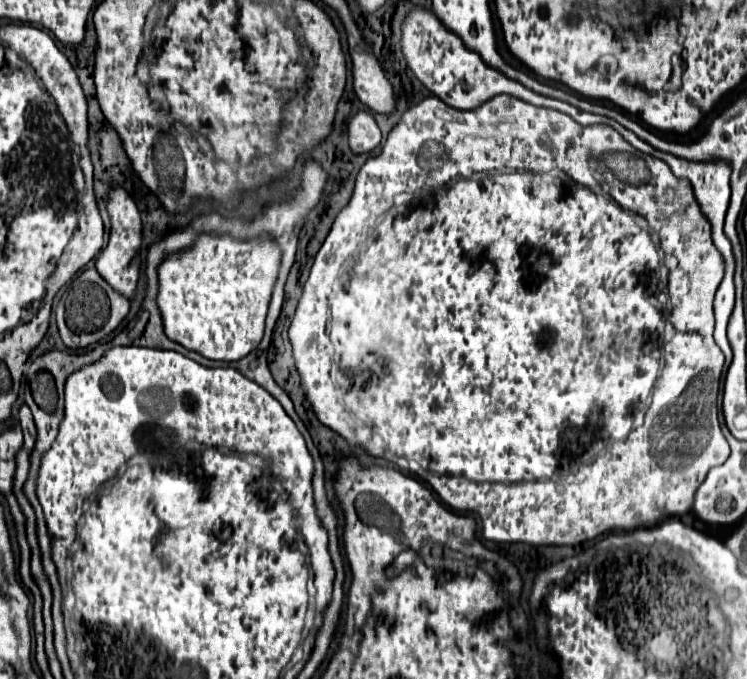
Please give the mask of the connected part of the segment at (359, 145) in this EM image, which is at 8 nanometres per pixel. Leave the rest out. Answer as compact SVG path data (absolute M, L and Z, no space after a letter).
M359 110L347 124L349 146L353 152L371 152L381 142L381 130L371 112Z

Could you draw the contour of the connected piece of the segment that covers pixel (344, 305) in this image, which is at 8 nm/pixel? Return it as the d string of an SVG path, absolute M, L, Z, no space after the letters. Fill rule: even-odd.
M497 94L491 98L491 102L483 102L479 110L467 112L455 110L435 96L427 96L419 102L419 106L411 106L401 116L401 120L389 132L381 154L371 156L361 166L349 204L337 214L331 232L315 256L311 274L299 298L297 312L289 326L295 370L301 376L305 400L311 404L311 410L321 424L329 426L351 446L365 448L369 456L383 458L391 464L397 464L399 470L425 480L453 510L479 514L483 522L483 538L487 540L561 546L593 540L609 530L655 526L669 516L689 512L695 490L705 480L707 472L713 466L723 464L730 455L730 446L719 430L717 418L719 378L725 364L725 356L713 340L713 296L725 274L725 262L719 256L721 254L711 240L711 224L705 214L701 214L697 198L691 192L691 182L687 182L687 178L675 178L663 160L637 152L615 128L607 124L581 126L563 112L531 106L529 102L511 98L509 94ZM563 150L583 150L583 154L591 154L595 160L607 152L637 154L647 162L651 178L647 182L609 182L607 192L615 198L613 200L611 196L595 194L591 188L577 184L583 182L579 170L587 168L589 158L579 158L577 168L575 154L571 154L571 162L567 162L567 154L563 154ZM403 194L411 196L411 202L405 208L395 204L395 200ZM621 206L625 210L635 210L635 214L641 214L643 218L645 216L649 226L657 232L665 252L662 267L661 256L651 234L635 222L637 215L627 214ZM583 246L601 248L593 250ZM668 270L667 302L665 282L668 283ZM665 304L668 308L666 316L663 313ZM668 316L675 328L675 336L671 342L664 342L663 345L661 336L665 332ZM375 436L379 436L379 442L383 438L383 444L373 444L371 438Z

